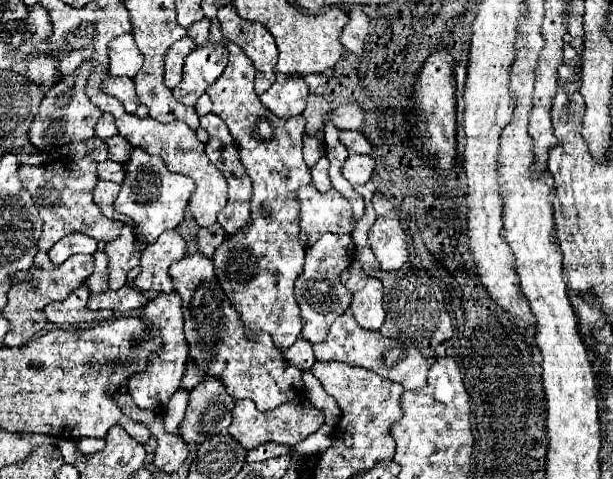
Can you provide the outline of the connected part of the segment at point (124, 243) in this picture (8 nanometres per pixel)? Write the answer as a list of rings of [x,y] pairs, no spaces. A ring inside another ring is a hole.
[[[124,226],[122,234],[116,240],[106,242],[106,254],[109,258],[109,288],[117,290],[126,284],[126,274],[138,266],[138,258],[132,254],[134,230],[132,226]]]

